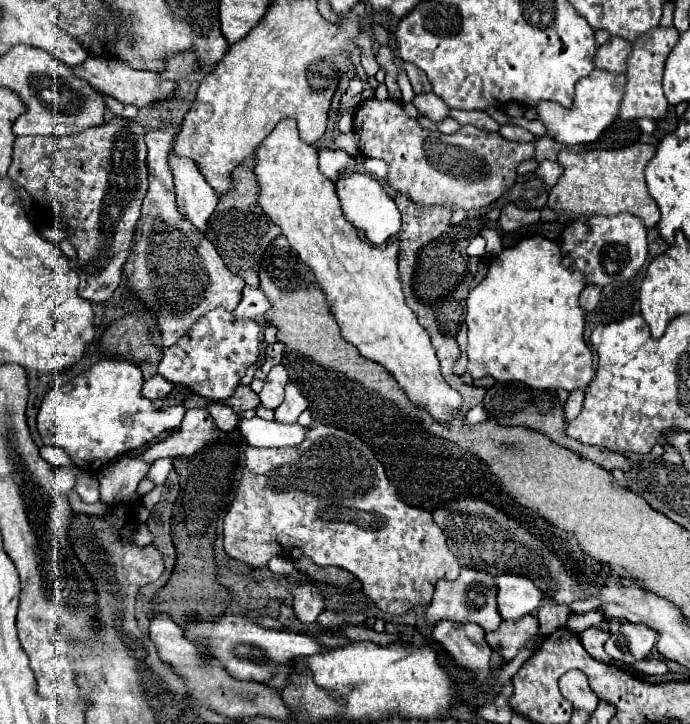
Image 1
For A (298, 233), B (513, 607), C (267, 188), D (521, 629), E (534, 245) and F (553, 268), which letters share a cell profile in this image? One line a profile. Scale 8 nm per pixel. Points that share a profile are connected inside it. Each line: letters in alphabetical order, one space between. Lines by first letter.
A C
B
D
E F

